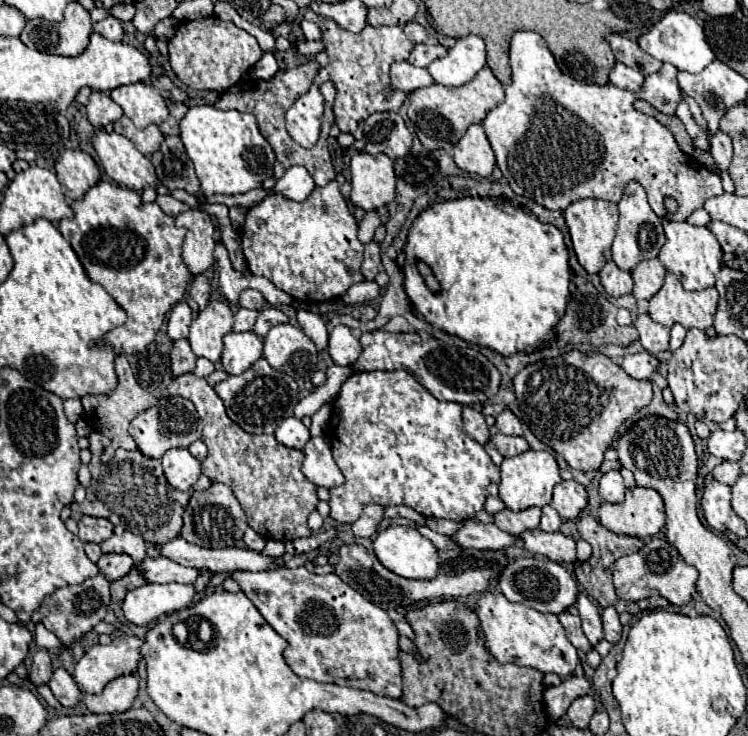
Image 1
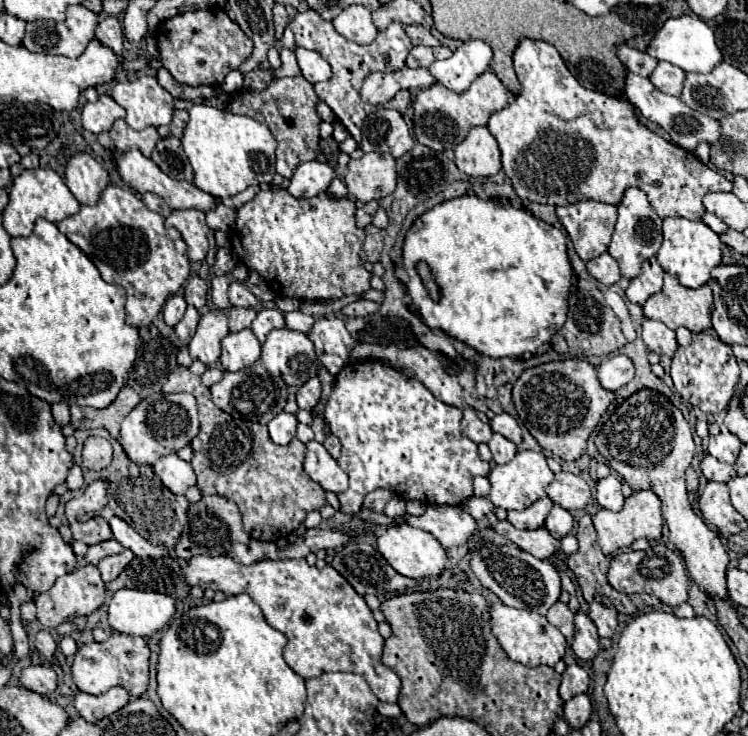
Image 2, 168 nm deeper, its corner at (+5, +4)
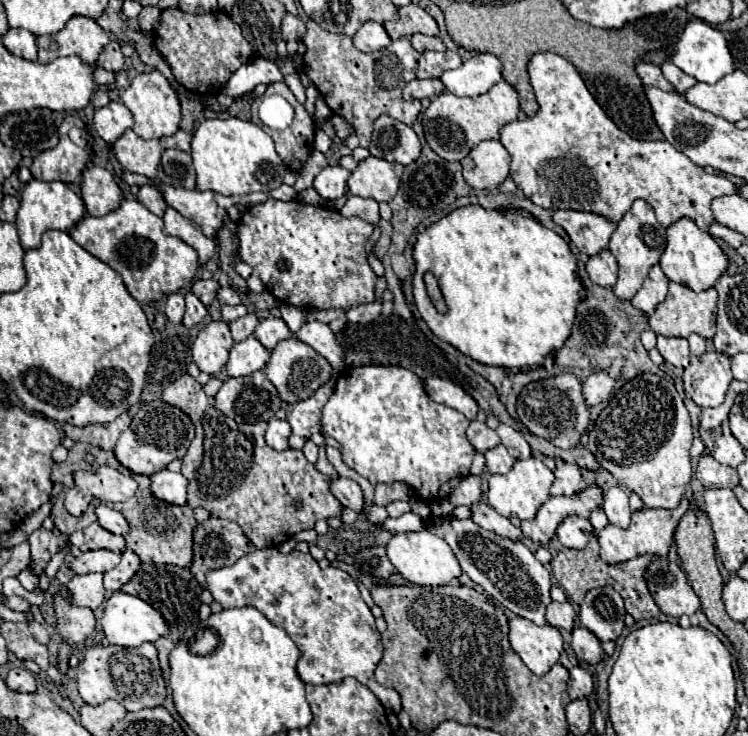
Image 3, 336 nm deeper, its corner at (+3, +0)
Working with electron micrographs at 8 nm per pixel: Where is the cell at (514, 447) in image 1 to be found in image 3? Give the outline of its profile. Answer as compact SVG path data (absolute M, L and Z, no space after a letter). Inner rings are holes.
M498 445L498 447L490 449L490 451L486 451L484 457L486 457L486 467L488 467L490 473L506 475L514 465L514 457L506 451L504 445Z

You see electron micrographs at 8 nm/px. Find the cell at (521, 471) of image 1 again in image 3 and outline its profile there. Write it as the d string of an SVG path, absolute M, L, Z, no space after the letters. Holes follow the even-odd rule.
M536 457L516 461L512 471L508 475L490 475L488 479L488 491L486 499L488 505L492 505L500 515L504 517L516 517L516 519L528 519L532 521L540 509L550 497L550 485L554 481L554 473Z

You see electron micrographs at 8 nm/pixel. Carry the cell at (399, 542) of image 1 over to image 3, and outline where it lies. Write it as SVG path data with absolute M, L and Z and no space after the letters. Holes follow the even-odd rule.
M428 529L394 535L388 541L386 551L388 551L388 559L392 561L396 571L406 581L410 581L414 585L446 585L452 579L458 579L460 573L462 573L462 569L460 569L460 565L456 561L456 555L448 547L448 543L444 539L440 539L440 537L436 537L434 533L430 533Z

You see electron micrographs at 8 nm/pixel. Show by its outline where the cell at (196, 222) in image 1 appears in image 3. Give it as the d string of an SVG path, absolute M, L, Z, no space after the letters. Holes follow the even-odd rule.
M168 207L164 213L164 223L166 223L164 233L178 237L184 243L188 243L190 247L194 247L198 251L200 263L206 263L214 255L214 247L216 247L214 239L208 239L192 219L186 219L176 209Z

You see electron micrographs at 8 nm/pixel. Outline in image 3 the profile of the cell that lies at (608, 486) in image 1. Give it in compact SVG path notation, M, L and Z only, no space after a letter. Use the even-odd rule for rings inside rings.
M610 487L606 489L604 497L604 513L608 515L608 521L612 525L618 525L626 529L630 525L630 507L628 507L628 493L620 487Z

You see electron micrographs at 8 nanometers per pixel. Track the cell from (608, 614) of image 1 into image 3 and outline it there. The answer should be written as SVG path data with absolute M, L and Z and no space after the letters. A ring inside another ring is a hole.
M610 585L590 589L580 605L578 617L600 641L616 641L624 631L624 601Z

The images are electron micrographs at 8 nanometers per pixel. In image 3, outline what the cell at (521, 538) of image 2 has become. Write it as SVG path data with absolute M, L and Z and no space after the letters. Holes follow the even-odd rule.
M476 503L472 505L472 521L476 525L480 525L482 529L488 529L488 531L494 531L496 535L502 535L502 537L510 537L514 541L522 539L522 531L518 527L514 527L510 523L510 519L498 515L490 505L486 503Z

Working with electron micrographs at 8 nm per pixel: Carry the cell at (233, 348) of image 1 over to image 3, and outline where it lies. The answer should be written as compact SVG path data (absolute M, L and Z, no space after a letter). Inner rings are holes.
M248 337L240 343L236 343L230 351L230 359L226 363L226 371L230 377L246 377L252 375L254 371L264 369L264 365L268 363L270 351L256 339L256 337Z

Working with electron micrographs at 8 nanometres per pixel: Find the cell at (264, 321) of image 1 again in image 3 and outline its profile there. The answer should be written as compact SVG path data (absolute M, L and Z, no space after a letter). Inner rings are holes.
M268 317L268 319L262 319L262 321L260 321L260 325L258 325L256 331L254 331L254 337L256 337L268 351L272 351L278 341L290 339L290 337L292 337L292 331L288 329L288 325L286 325L282 319L278 319L278 317Z

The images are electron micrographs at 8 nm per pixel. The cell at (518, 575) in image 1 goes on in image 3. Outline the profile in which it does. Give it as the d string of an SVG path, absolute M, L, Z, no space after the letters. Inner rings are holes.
M432 517L428 519L426 529L442 537L450 545L450 549L460 561L462 571L474 583L478 583L494 601L498 601L504 609L536 625L548 625L544 619L544 611L546 611L546 605L552 601L550 599L550 573L524 543L480 529L472 519Z

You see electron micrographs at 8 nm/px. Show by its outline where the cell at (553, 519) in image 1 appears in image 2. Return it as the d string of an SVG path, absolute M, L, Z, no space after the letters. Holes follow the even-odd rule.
M554 505L552 511L550 511L548 517L546 517L544 527L546 527L552 535L564 537L564 535L568 535L570 529L574 527L574 517L572 517L566 509L562 509L560 505Z

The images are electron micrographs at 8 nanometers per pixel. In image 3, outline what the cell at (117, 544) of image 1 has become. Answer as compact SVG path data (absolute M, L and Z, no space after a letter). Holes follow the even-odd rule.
M98 549L98 551L86 551L78 559L74 559L68 569L74 575L84 575L84 573L104 573L110 571L120 563L120 555L114 551Z

